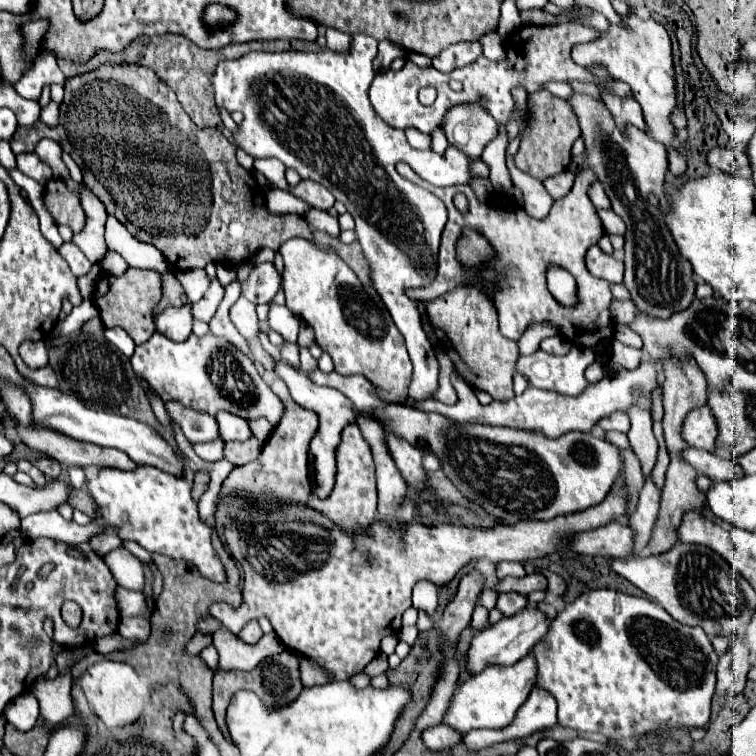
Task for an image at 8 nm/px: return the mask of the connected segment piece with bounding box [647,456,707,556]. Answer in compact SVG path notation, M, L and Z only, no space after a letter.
M671 456L671 464L669 464L669 470L667 470L667 480L665 480L663 496L661 496L661 510L659 510L659 516L655 520L651 540L647 544L649 554L657 556L657 554L663 554L663 552L667 552L675 546L675 542L669 542L669 540L677 538L677 528L679 528L679 522L681 522L681 516L683 516L685 510L707 506L705 494L699 492L697 486L695 486L695 478L697 478L697 472L689 464L683 464L683 460L679 460L679 456Z

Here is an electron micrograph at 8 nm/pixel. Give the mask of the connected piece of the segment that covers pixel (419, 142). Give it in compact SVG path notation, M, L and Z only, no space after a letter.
M407 128L405 134L407 134L407 140L409 140L409 144L411 144L413 148L427 150L429 144L431 144L431 142L429 142L429 134L423 134L423 132L415 130L415 128Z

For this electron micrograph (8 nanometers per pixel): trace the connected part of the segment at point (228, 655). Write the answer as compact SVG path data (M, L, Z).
M221 628L213 634L213 646L219 652L219 664L213 668L221 670L243 670L249 672L261 660L275 656L283 650L283 644L274 631L263 637L257 644L249 645L239 640L239 636L231 634L227 628Z

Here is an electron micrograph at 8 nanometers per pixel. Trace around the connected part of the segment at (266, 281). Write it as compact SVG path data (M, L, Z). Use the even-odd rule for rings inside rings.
M273 264L255 266L247 280L241 282L241 294L253 304L269 304L277 294L281 284L281 276L277 274Z

